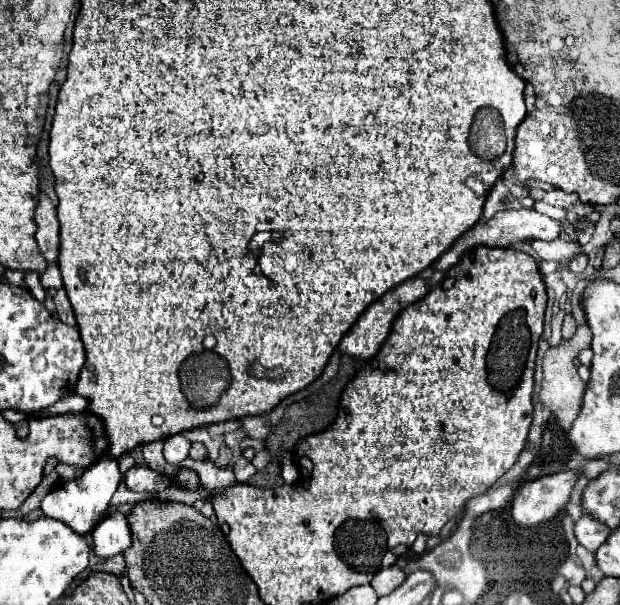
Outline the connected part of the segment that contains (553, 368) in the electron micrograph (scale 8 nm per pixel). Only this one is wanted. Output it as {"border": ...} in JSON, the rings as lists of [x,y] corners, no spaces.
{"border":[[[581,325],[581,327],[577,327],[577,333],[571,339],[563,339],[559,345],[549,347],[549,351],[543,357],[543,387],[541,387],[539,399],[545,407],[549,407],[555,413],[559,425],[565,431],[571,429],[571,425],[577,419],[577,413],[581,409],[581,397],[585,393],[585,383],[577,375],[577,367],[573,365],[573,361],[583,349],[589,349],[589,337],[591,337],[589,327]]]}

